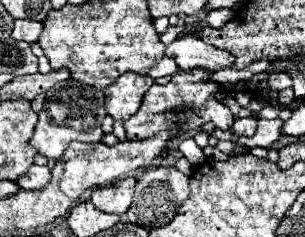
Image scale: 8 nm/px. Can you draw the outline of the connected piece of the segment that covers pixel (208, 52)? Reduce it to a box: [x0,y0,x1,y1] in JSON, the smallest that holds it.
[166,34,234,70]

